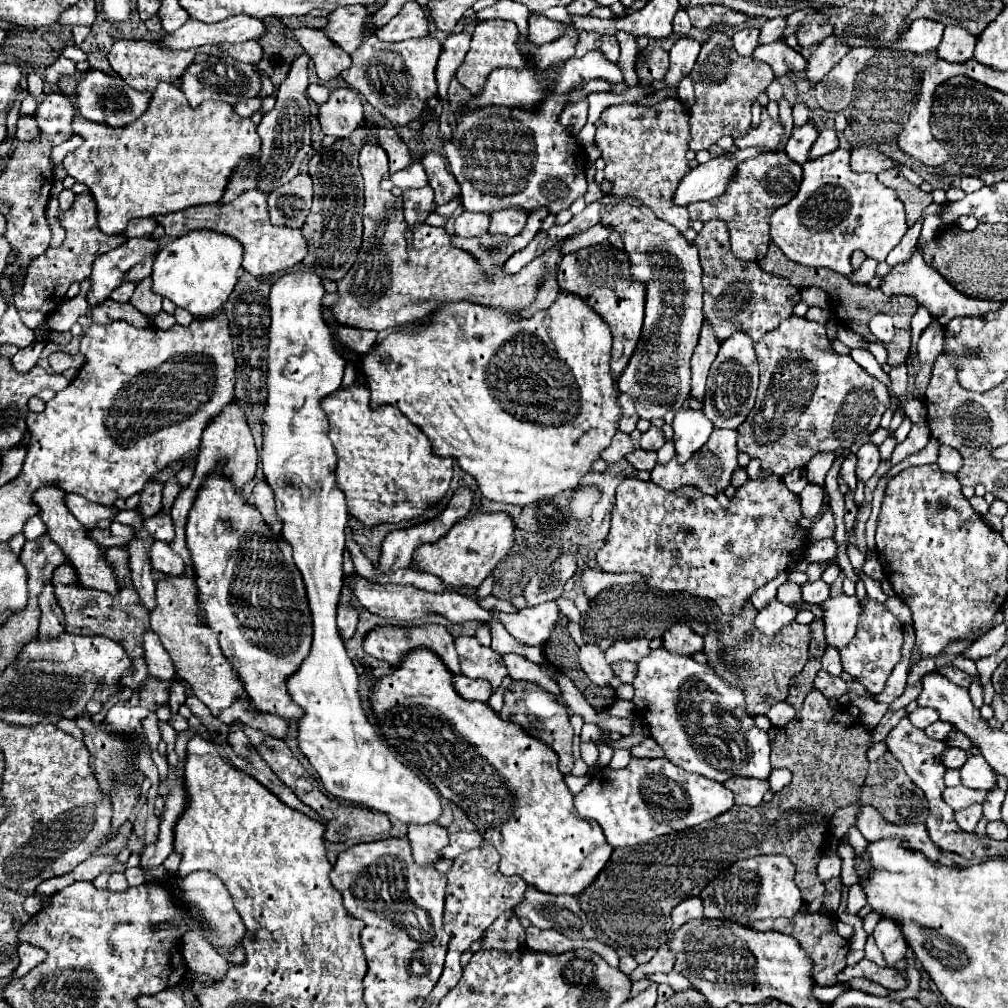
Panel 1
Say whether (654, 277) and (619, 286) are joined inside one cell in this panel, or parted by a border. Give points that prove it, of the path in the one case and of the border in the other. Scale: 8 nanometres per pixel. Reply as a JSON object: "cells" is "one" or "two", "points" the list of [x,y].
{"cells":"two","points":[[626,366],[629,359],[633,356],[641,336],[645,316],[646,284],[631,279],[629,254],[624,249]]}

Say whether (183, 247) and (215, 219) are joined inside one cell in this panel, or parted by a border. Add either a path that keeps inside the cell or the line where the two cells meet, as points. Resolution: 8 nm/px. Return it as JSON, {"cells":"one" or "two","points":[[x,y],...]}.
{"cells":"two","points":[[176,238],[185,235],[185,233],[193,232],[195,229],[212,229],[212,232],[226,233],[231,237],[235,237],[235,239]]}

